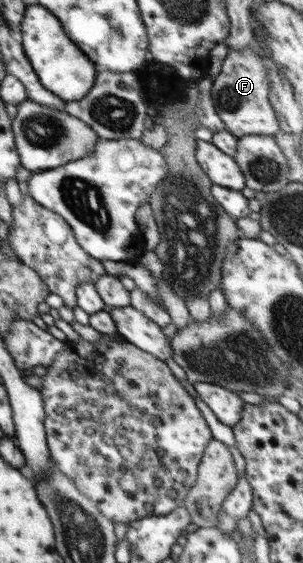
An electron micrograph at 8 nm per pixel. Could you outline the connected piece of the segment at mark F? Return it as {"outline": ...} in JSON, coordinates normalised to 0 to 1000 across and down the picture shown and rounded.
{"outline":[[[825,80],[799,89],[752,87],[726,130],[696,146],[693,167],[713,202],[743,220],[743,231],[782,247],[825,240],[901,243],[924,231],[924,222],[888,176],[891,147],[875,108],[832,92]]]}

